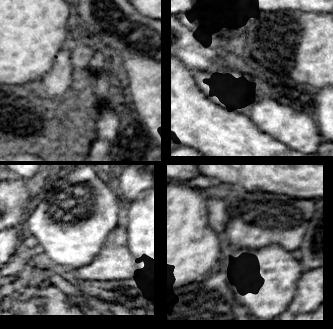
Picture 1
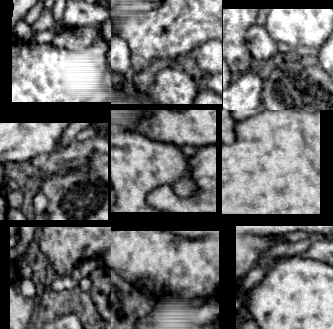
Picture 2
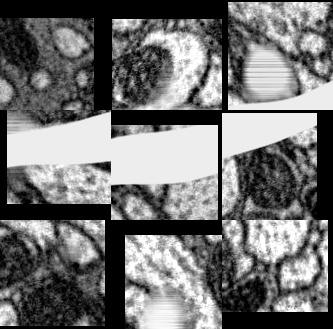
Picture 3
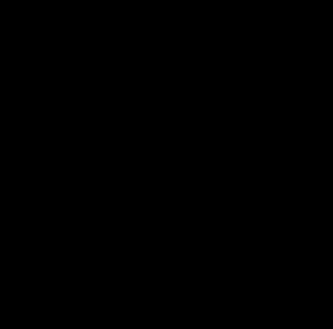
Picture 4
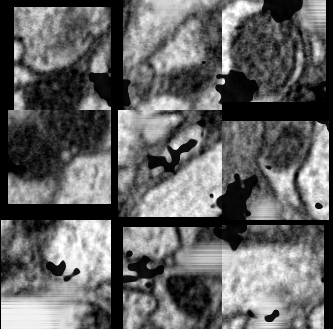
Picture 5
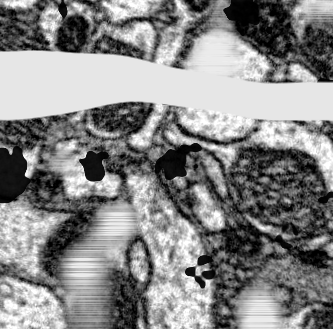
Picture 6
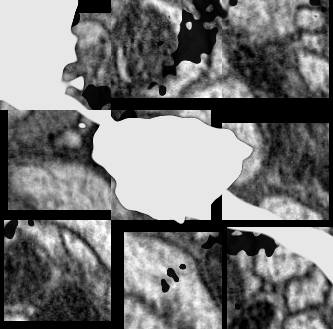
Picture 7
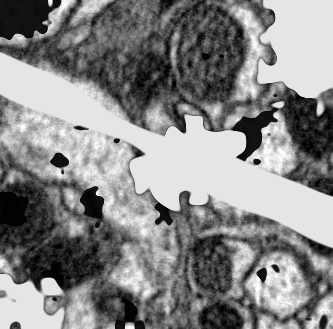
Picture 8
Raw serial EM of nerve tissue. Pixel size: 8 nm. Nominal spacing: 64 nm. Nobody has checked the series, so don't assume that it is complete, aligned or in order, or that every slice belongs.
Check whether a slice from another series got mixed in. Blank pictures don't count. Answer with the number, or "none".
2

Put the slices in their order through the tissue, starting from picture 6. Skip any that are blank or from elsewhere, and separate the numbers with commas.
6, 8, 5, 7, 3, 1

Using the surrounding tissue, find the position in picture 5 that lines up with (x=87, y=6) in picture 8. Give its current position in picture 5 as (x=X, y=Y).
(x=286, y=182)

